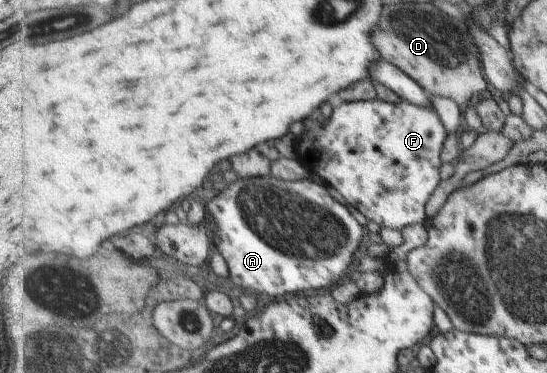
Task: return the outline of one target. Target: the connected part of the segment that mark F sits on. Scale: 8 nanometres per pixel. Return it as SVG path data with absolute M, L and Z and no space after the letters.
M383 100L371 101L351 101L342 102L337 101L337 107L334 109L334 114L329 120L321 120L318 114L307 121L305 120L306 130L303 132L301 138L301 154L297 156L303 163L310 166L310 170L318 175L329 186L336 187L338 191L344 196L346 202L356 207L366 218L370 221L379 223L382 227L393 228L404 231L408 226L414 224L428 224L430 219L427 216L427 204L431 200L431 196L435 194L435 190L441 184L441 166L444 160L442 154L450 134L447 134L447 126L443 122L443 118L439 116L439 112L434 110L433 107L423 108L417 106L409 101L403 100L400 104L391 104L390 102L383 102Z

